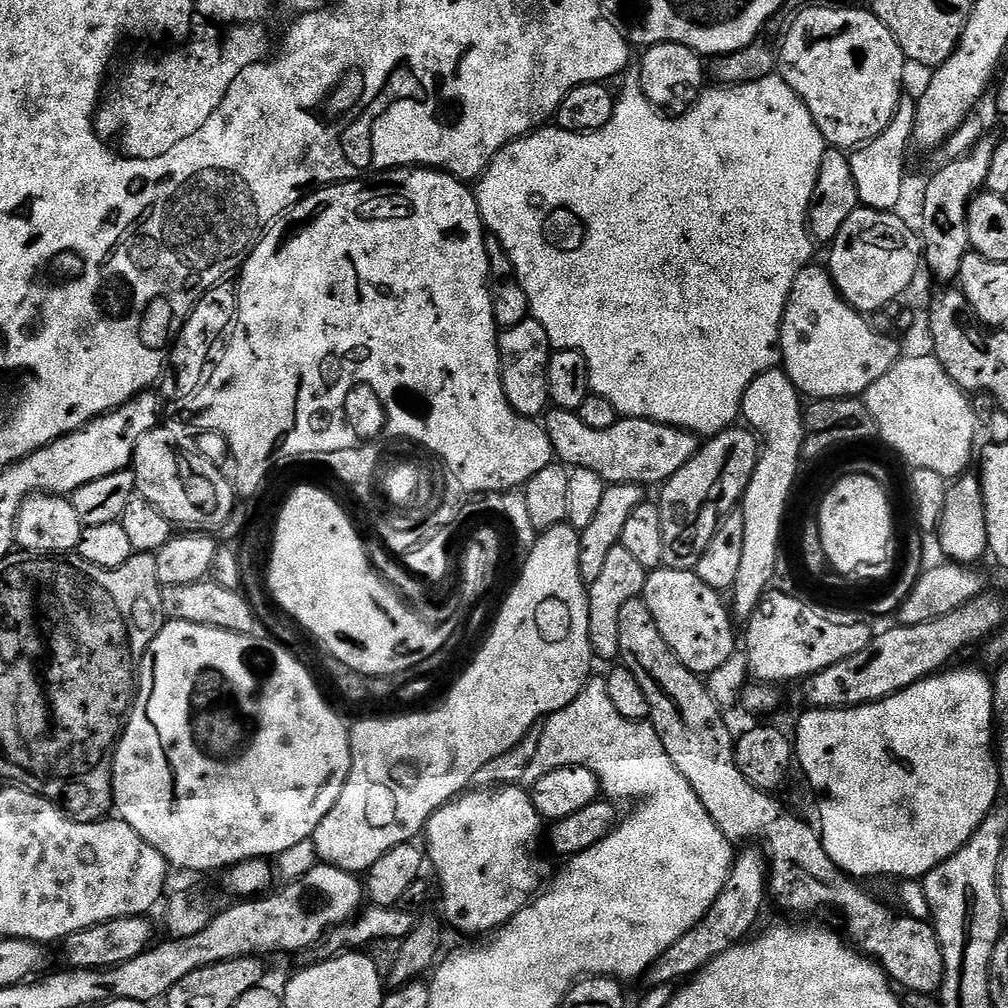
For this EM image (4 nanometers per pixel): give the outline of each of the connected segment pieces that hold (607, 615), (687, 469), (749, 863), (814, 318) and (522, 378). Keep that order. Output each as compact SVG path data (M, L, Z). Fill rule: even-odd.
M615 544L606 554L606 562L602 565L602 574L594 583L587 585L588 609L590 610L590 646L592 655L597 661L620 660L620 623L618 622L626 602L637 599L644 591L644 583L648 572L621 544Z
M744 426L725 428L717 436L705 439L697 447L694 458L659 489L663 567L683 572L695 569L721 520L741 503L759 460L760 449L761 441L756 432Z
M748 846L743 850L735 853L732 869L728 871L726 882L722 886L722 890L718 894L718 898L714 902L714 906L708 913L696 923L690 931L682 934L682 938L678 942L674 942L674 946L670 946L670 950L666 950L660 957L654 961L648 968L646 973L646 982L648 988L657 988L663 984L675 985L676 980L679 982L687 981L689 978L703 972L705 966L710 962L714 962L714 958L718 958L722 954L726 954L726 950L730 950L736 944L743 944L753 935L752 927L756 924L756 919L760 916L760 911L764 908L764 899L767 901L770 896L768 886L768 862L759 847Z
M827 267L800 269L794 278L780 327L782 368L800 394L818 400L842 400L864 394L902 356L900 344L875 332L857 309L840 296Z
M529 318L518 322L518 326L503 329L498 339L500 341L500 377L510 406L520 416L539 417L550 404L546 370L548 357L552 355L554 349L546 330L537 320Z

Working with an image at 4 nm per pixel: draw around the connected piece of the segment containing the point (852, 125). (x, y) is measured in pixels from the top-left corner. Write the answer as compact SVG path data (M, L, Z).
M864 6L861 8L804 8L793 18L792 25L789 26L788 33L784 36L784 45L778 48L778 74L787 82L790 90L794 90L794 94L798 94L804 100L805 106L810 110L825 141L831 147L841 150L855 150L861 144L867 144L875 136L882 134L882 130L886 130L886 126L890 126L890 118L894 118L900 97L905 91L904 64L906 65L906 57L904 51L898 46L894 34L890 34L890 30L886 30L883 22Z

